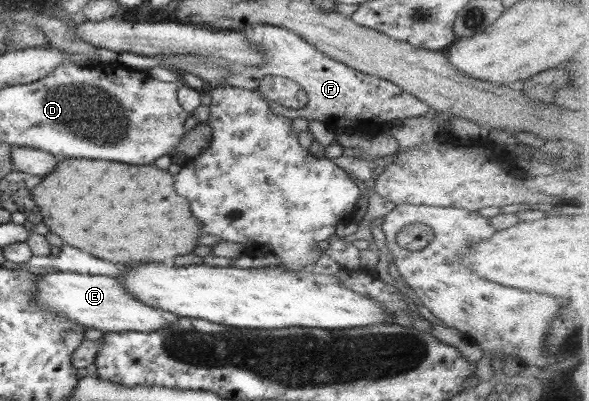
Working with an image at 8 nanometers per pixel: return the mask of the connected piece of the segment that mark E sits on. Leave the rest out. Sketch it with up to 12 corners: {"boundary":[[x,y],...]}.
{"boundary":[[37,275],[35,302],[103,332],[157,331],[181,317],[114,277]]}

